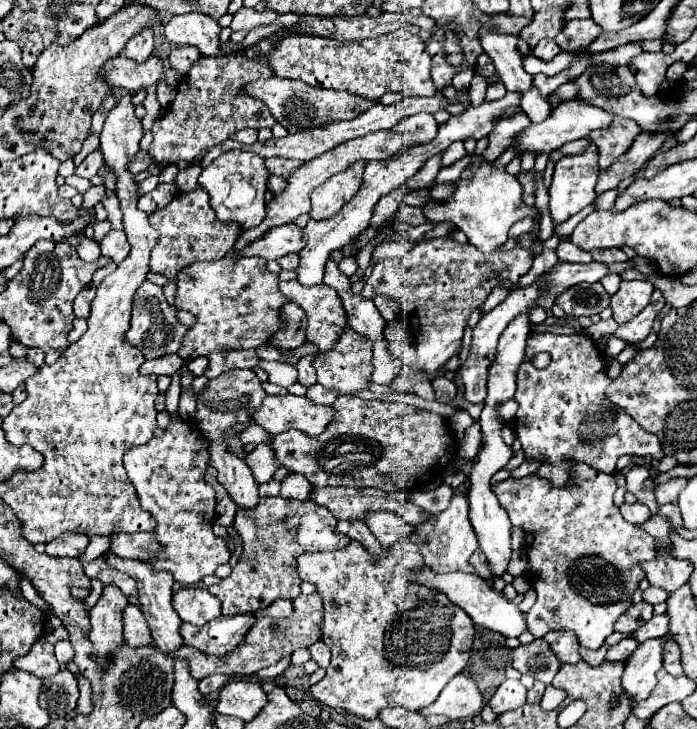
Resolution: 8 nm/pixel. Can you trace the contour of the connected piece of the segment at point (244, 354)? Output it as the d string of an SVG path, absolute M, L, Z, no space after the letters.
M254 350L213 352L208 358L211 363L211 369L207 369L204 376L209 380L219 376L222 372L232 369L254 369L259 362Z

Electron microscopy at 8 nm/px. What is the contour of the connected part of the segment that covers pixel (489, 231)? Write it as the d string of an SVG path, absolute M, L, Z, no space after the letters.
M472 156L470 160L472 178L456 180L454 194L440 202L426 202L422 212L432 222L454 222L458 230L462 230L468 240L484 254L494 252L508 240L508 230L514 222L538 214L538 208L530 208L522 202L522 186L516 176L508 174L504 168L494 168L494 162L482 160L480 156Z

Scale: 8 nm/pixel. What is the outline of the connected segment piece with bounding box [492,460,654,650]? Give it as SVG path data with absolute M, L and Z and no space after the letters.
M570 460L570 482L562 488L558 486L550 486L550 482L546 482L546 478L540 478L538 474L530 474L526 478L508 478L504 482L498 482L492 486L492 492L496 494L500 506L508 512L508 518L512 522L512 526L520 528L526 536L526 544L524 544L524 552L526 552L526 558L530 562L530 570L528 570L528 578L530 578L530 584L536 592L536 604L530 608L530 612L526 614L526 622L528 622L528 630L534 638L542 638L544 634L552 632L552 630L572 630L580 642L580 646L584 648L590 648L590 650L598 650L604 640L614 632L614 622L618 620L620 614L624 614L630 606L632 606L632 594L634 590L638 588L640 580L644 578L644 570L640 568L642 562L646 560L652 560L654 558L654 540L650 538L650 534L646 534L642 528L626 522L618 510L618 506L612 502L612 496L616 492L616 480L612 478L612 474L602 474L600 470L594 470L592 466L584 464L584 462L574 462Z

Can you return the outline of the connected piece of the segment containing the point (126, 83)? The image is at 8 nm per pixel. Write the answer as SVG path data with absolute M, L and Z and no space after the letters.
M120 54L118 58L112 58L110 62L106 62L106 66L102 66L102 78L106 78L110 88L138 92L162 78L162 60L150 56L146 62L138 64Z

